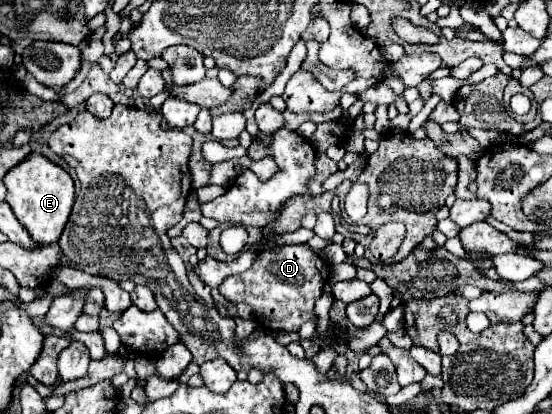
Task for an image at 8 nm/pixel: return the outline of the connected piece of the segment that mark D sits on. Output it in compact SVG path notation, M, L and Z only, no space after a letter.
M290 244L262 250L250 270L238 276L228 276L218 286L218 292L234 304L238 302L250 304L254 308L258 326L262 328L268 328L272 332L278 330L298 332L298 328L304 322L308 320L318 322L314 302L320 298L328 274L330 274L328 264L318 254L314 254L306 244L294 244L294 246Z

